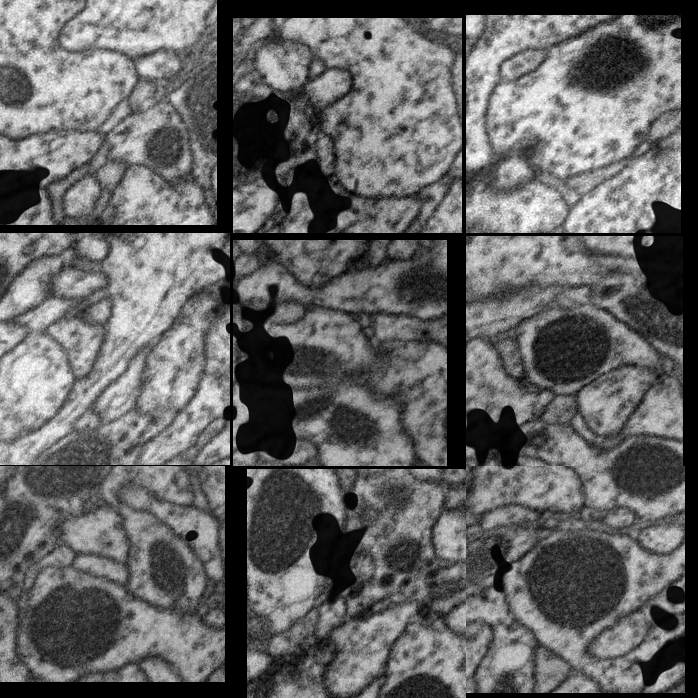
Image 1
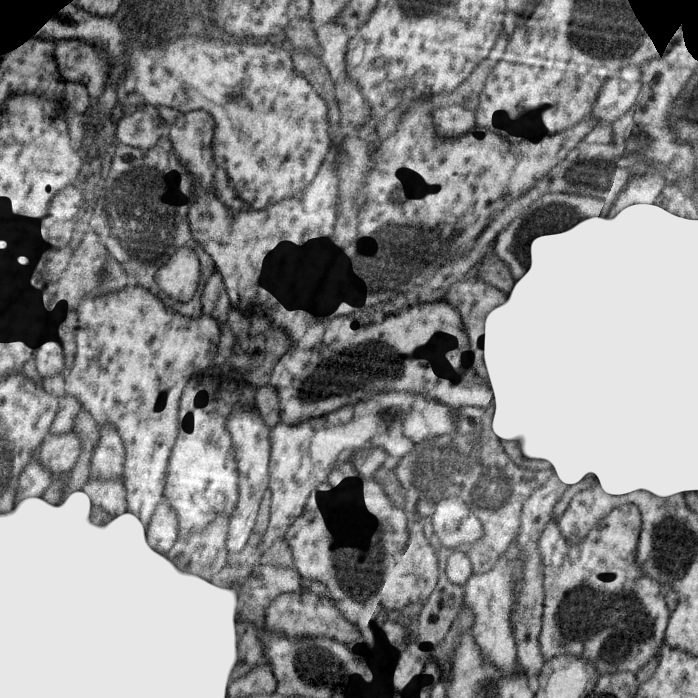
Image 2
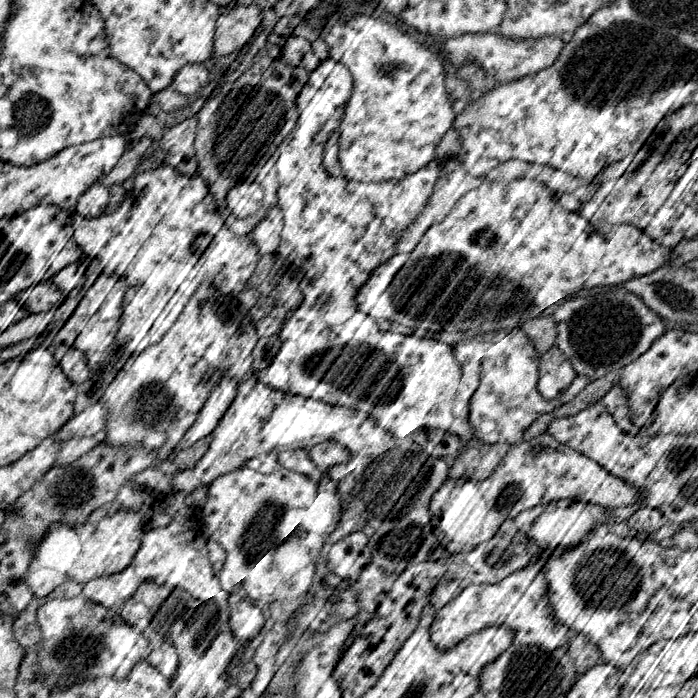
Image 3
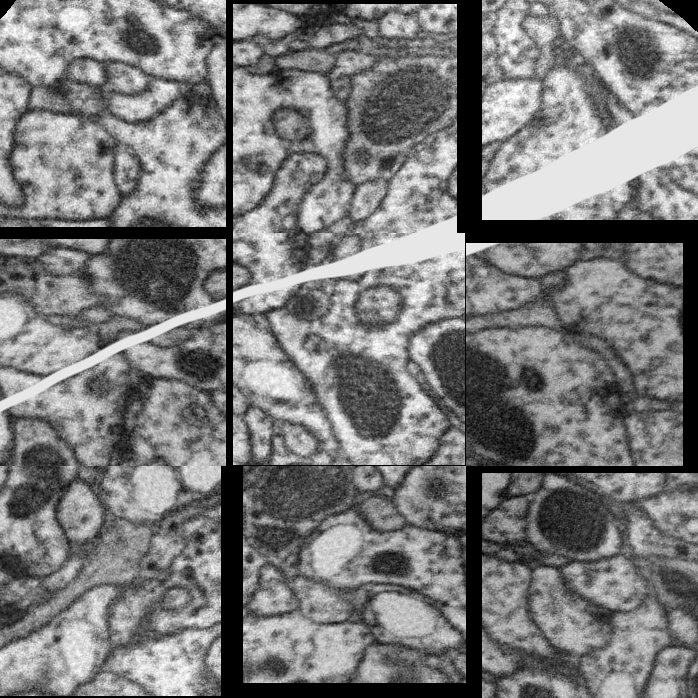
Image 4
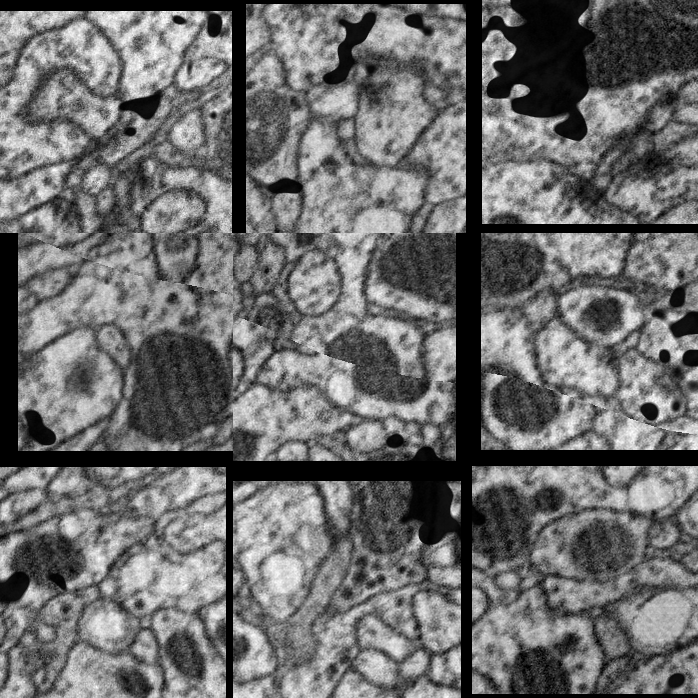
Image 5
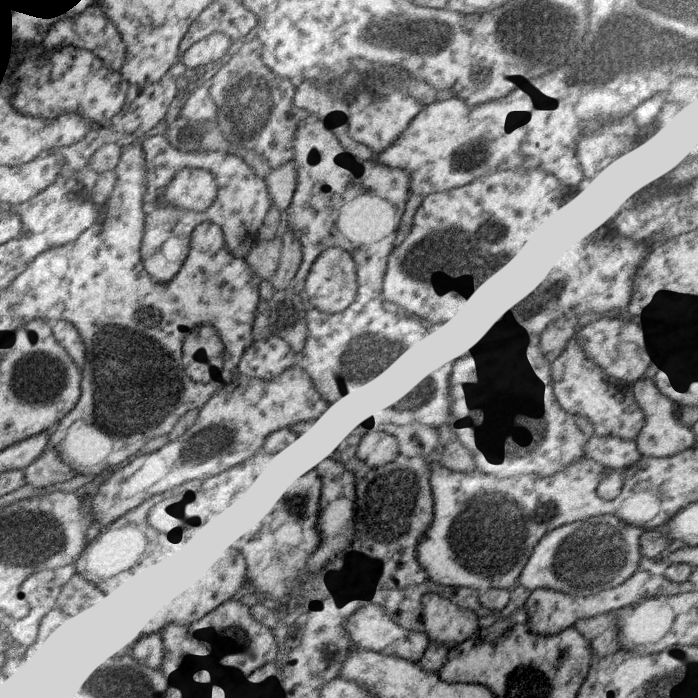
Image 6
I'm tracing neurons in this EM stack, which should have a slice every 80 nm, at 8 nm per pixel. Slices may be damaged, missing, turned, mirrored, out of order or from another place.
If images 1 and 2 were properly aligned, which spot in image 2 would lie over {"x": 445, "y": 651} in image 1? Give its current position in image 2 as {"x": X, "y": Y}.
{"x": 575, "y": 552}

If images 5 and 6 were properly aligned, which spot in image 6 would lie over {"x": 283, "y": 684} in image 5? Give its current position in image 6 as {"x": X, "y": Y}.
{"x": 282, "y": 674}

